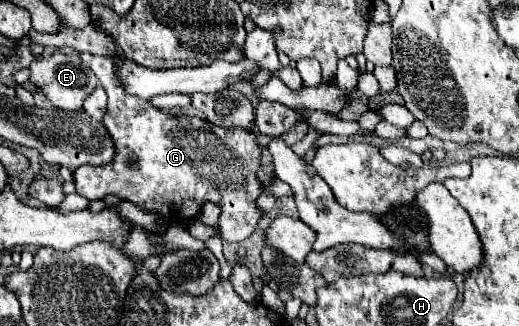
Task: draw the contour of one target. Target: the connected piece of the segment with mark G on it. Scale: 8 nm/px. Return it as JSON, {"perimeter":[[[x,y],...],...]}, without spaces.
{"perimeter":[[[84,52],[82,60],[96,72],[100,86],[108,94],[104,126],[110,136],[114,136],[118,156],[114,164],[82,166],[74,170],[78,194],[86,198],[116,194],[146,210],[158,212],[168,224],[192,220],[172,216],[194,216],[200,212],[202,204],[210,200],[222,206],[218,220],[222,238],[226,242],[246,240],[262,216],[254,204],[262,194],[256,178],[260,166],[256,136],[240,128],[222,128],[198,116],[190,116],[188,112],[192,112],[192,108],[176,108],[172,114],[166,114],[150,104],[150,100],[128,94],[114,74],[114,64],[106,56]]]}

